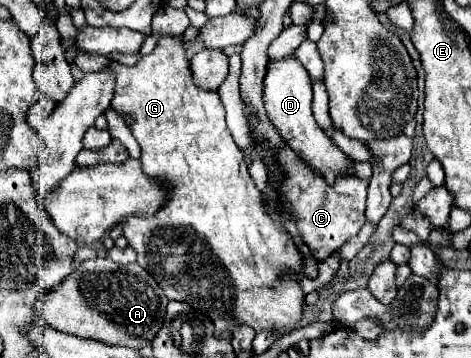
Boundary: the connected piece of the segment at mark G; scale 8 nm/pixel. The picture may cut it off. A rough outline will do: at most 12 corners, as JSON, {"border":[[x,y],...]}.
{"border":[[161,36],[117,74],[143,172],[123,236],[169,300],[285,336],[305,258],[219,94]]}

